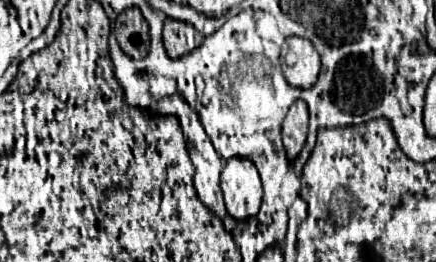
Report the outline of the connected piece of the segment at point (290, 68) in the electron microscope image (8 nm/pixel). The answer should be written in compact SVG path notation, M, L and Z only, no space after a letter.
M289 37L281 47L281 67L291 87L311 89L317 83L321 61L309 39Z

